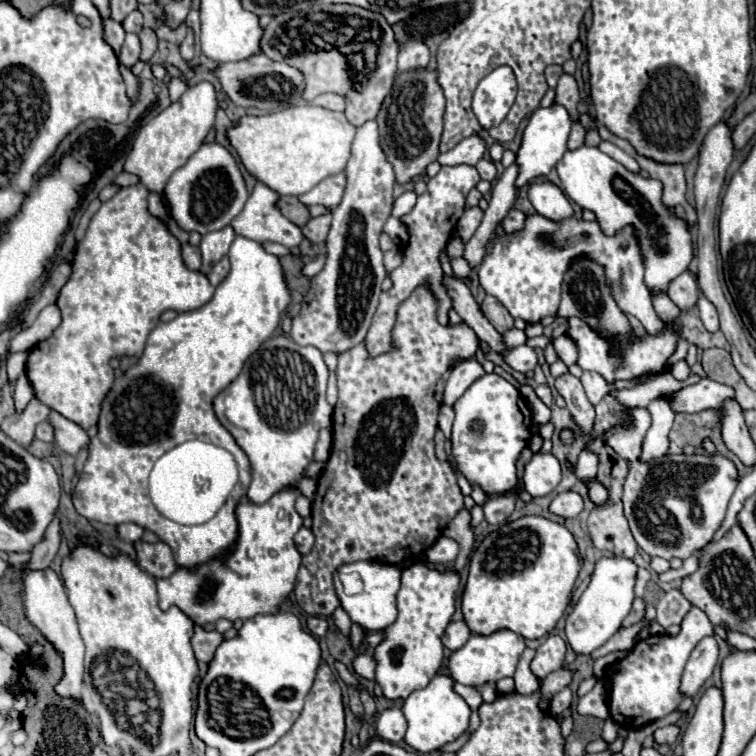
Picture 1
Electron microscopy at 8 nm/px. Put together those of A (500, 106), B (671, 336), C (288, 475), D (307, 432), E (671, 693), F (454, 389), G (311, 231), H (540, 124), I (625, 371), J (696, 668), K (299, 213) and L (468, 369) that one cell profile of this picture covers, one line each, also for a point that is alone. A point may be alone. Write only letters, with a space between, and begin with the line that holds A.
A
B I
C D
E
F L
G
H
J
K

